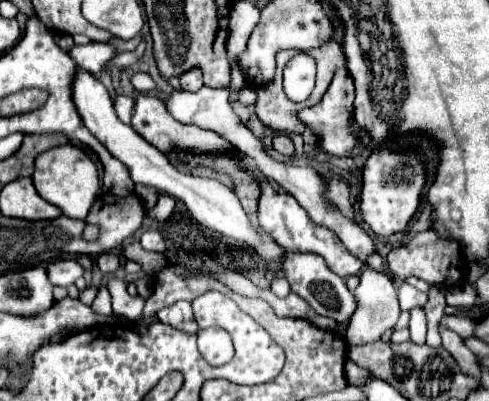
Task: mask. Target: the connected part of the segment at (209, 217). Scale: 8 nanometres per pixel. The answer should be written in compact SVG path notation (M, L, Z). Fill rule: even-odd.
M77 69L77 75L73 79L73 101L75 101L75 107L77 107L85 127L109 149L109 153L113 157L117 157L119 161L123 161L127 165L135 185L153 187L159 193L167 193L175 199L181 199L183 203L187 203L191 217L199 225L213 229L223 237L243 241L247 247L251 247L255 253L259 253L261 259L275 263L275 265L281 265L281 261L285 257L285 249L281 245L277 245L273 241L273 237L269 237L269 233L265 233L263 227L251 225L237 195L217 179L203 179L203 177L179 173L157 147L149 145L131 125L125 125L119 121L119 117L113 109L113 101L97 77L93 77L91 73L87 73L83 69Z

